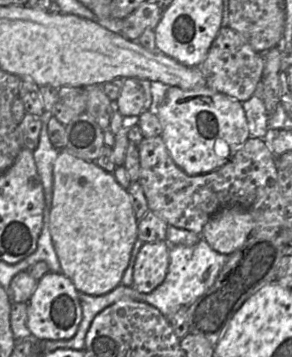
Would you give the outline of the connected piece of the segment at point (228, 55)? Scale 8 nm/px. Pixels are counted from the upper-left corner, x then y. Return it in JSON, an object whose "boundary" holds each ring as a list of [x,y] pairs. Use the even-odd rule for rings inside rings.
{"boundary":[[[226,26],[220,28],[200,68],[208,87],[243,103],[254,95],[262,79],[264,57],[241,34]]]}

